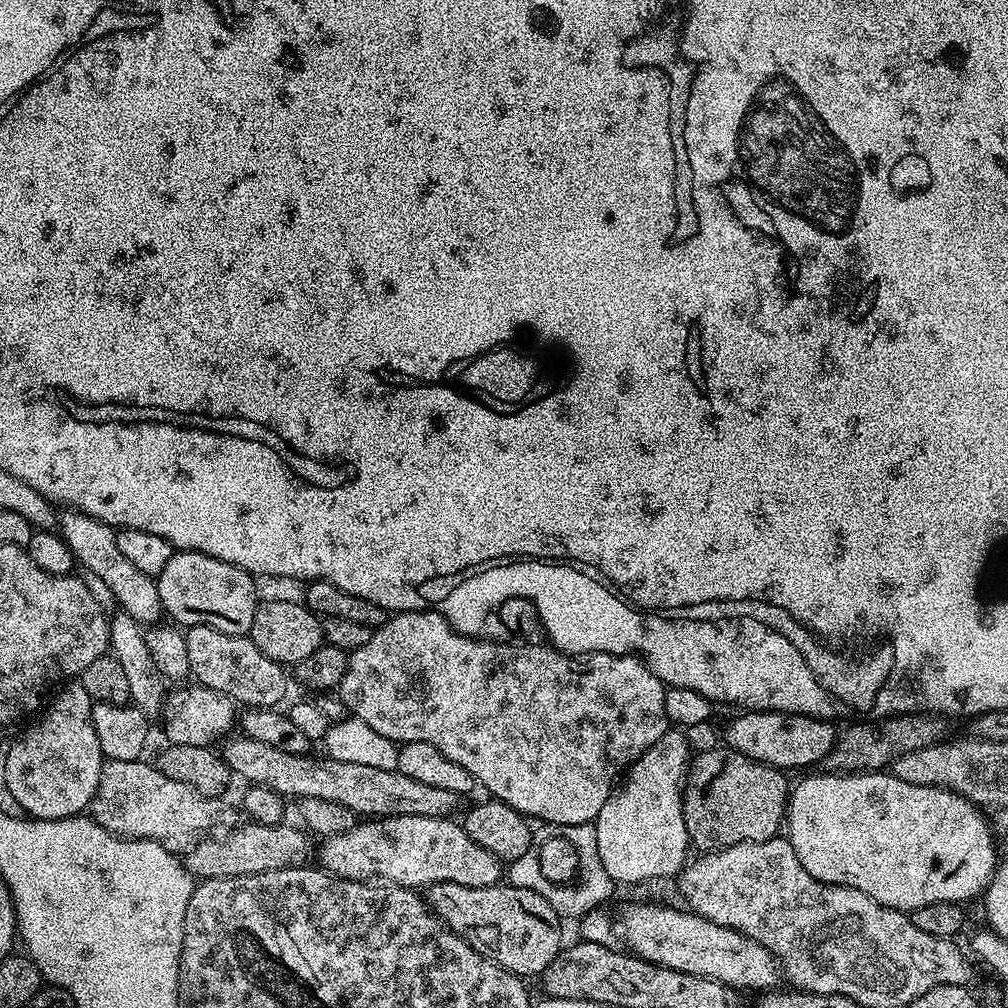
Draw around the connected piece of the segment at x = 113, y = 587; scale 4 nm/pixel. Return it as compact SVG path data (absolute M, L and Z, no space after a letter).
M64 510L58 516L58 531L64 537L66 546L70 546L75 563L81 569L92 572L99 580L106 582L113 601L121 611L130 614L134 622L141 626L151 626L161 619L164 607L158 594L155 579L142 570L138 570L118 551L116 532L111 524L90 518L84 512Z

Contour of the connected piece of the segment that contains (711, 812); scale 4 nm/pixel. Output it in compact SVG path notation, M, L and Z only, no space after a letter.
M718 746L691 761L684 785L684 817L693 849L721 852L735 844L771 840L781 831L790 803L790 783L783 771L754 762L733 748Z

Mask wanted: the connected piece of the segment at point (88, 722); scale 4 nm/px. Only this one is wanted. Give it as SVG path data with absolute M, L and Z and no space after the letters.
M72 680L57 694L42 718L5 751L8 787L24 812L37 820L57 820L85 811L97 790L104 761L94 731L94 701L86 688Z

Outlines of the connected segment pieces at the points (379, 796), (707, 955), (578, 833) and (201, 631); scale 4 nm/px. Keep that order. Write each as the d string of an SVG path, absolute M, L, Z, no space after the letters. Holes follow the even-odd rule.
M243 734L229 735L224 741L224 761L239 779L241 776L248 780L244 782L249 785L272 788L285 798L326 798L346 806L360 818L447 817L458 804L458 797L450 790L414 782L414 778L406 778L406 774L395 768L378 770L378 766L358 766L358 762L342 762L331 758L315 760L312 754L286 754L286 750L278 750L278 746L266 746L266 742L251 740Z
M664 904L630 905L620 920L618 916L618 928L624 931L627 951L663 968L705 976L737 990L776 990L781 987L780 962L766 946L738 930L718 926L718 922L710 922L697 912L680 908L667 908Z
M541 823L538 835L530 838L530 847L520 860L513 860L507 865L506 880L515 888L534 890L542 894L550 906L561 918L576 916L583 918L589 912L595 912L612 896L614 882L598 858L598 838L592 824L545 824ZM540 848L540 868L532 869L531 860Z
M210 626L188 628L186 635L191 675L197 676L195 679L201 685L221 692L245 709L276 708L285 703L284 695L288 692L285 665L266 658L266 654L262 654L262 650L254 646L251 635L235 636L222 630L214 630Z

